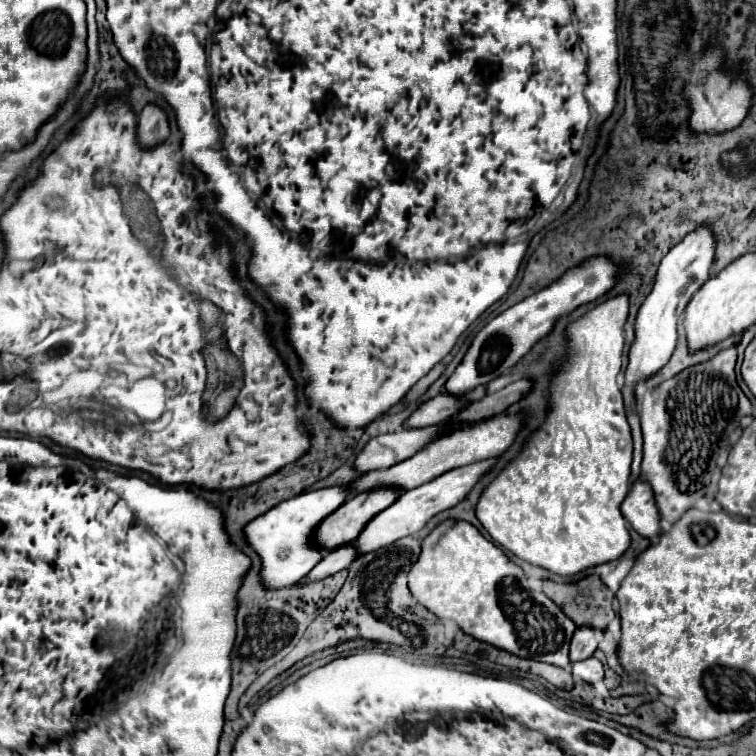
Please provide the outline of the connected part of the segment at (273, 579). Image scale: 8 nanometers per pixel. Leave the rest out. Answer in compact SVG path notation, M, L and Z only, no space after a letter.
M334 485L316 491L306 491L298 497L278 503L268 513L260 515L258 519L246 525L246 537L262 557L262 579L266 587L282 589L286 585L298 583L304 575L308 575L308 571L312 571L312 567L316 567L316 563L320 563L324 551L320 551L312 543L312 533L316 531L320 521L326 519L326 515L336 511L336 507L340 507L340 503L350 497L350 493L350 485Z

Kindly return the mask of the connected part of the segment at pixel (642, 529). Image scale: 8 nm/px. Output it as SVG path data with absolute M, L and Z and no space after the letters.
M640 479L630 487L628 497L622 505L622 515L632 525L632 529L646 539L658 537L662 533L660 513L654 503L652 489L648 487L648 483L642 483Z

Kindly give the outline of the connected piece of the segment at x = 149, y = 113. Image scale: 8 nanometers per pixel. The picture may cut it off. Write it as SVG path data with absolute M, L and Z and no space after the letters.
M146 105L138 117L138 127L136 127L136 139L142 147L152 149L162 145L170 135L168 129L168 119L164 111L160 111L156 105Z

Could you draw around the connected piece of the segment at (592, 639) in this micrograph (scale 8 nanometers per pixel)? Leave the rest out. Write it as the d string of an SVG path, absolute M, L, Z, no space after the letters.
M590 627L576 629L576 633L572 637L572 645L570 645L570 663L584 661L584 659L592 657L596 649L598 649L596 631L592 631Z

